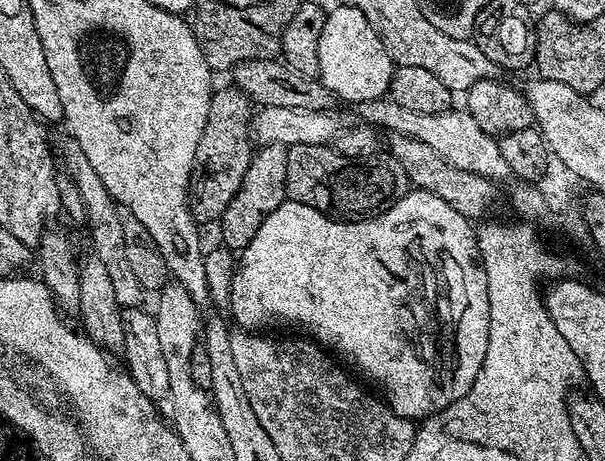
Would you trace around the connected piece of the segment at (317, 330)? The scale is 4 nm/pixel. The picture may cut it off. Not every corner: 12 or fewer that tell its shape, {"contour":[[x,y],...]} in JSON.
{"contour":[[410,189],[279,204],[232,321],[302,326],[400,418],[467,396],[489,339],[474,223]]}

